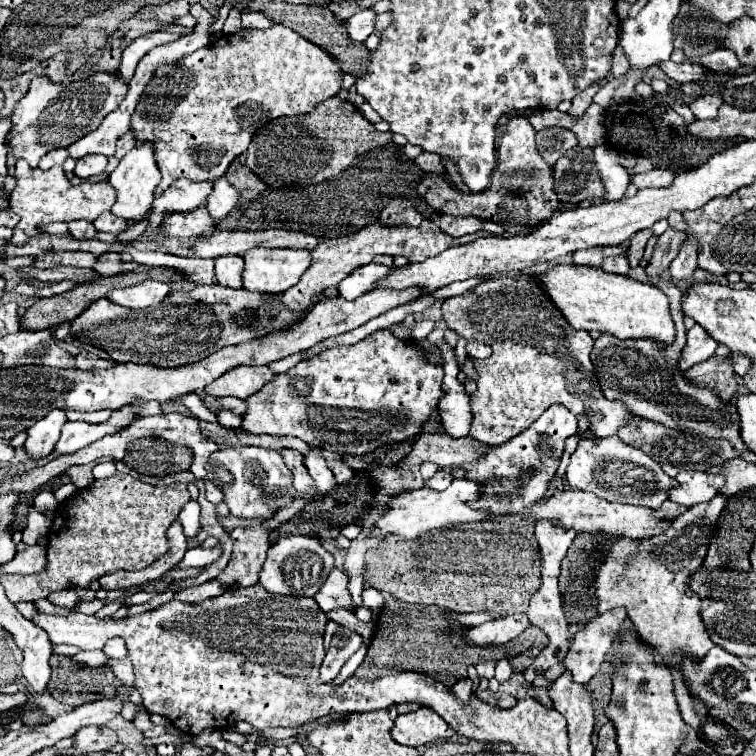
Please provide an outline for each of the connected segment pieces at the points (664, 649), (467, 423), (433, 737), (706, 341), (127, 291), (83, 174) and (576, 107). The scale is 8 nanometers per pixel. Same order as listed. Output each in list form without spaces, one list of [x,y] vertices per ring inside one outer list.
[[[715,496],[711,502],[703,502],[697,506],[691,506],[685,514],[677,516],[669,530],[665,534],[653,536],[649,540],[617,540],[613,542],[613,550],[607,552],[605,562],[597,568],[597,596],[599,596],[598,614],[603,614],[605,610],[611,610],[615,606],[623,606],[627,610],[630,620],[637,626],[641,638],[653,646],[661,656],[669,658],[673,654],[679,654],[677,662],[669,662],[671,668],[681,672],[681,662],[685,658],[703,658],[715,644],[709,640],[709,634],[701,622],[701,600],[699,596],[689,588],[687,580],[693,570],[699,570],[703,564],[703,558],[707,554],[709,538],[713,536],[715,522],[727,502],[727,496]]]
[[[443,362],[443,368],[445,368],[443,386],[447,390],[447,396],[443,396],[443,400],[439,402],[439,416],[441,416],[441,422],[445,424],[445,430],[451,432],[453,438],[463,438],[469,434],[469,428],[473,422],[471,418],[473,412],[469,406],[471,396],[465,392],[463,384],[457,380],[459,368],[447,362]]]
[[[427,706],[419,708],[417,712],[397,716],[391,728],[391,738],[397,744],[405,744],[411,748],[441,742],[453,738],[455,734],[457,732],[451,730],[451,726],[435,710],[429,710]]]
[[[695,324],[691,330],[687,330],[687,344],[685,344],[685,350],[679,360],[679,370],[685,372],[689,366],[711,358],[715,354],[717,346],[719,344],[699,324]]]
[[[145,280],[135,286],[127,288],[115,288],[111,290],[105,298],[113,304],[125,306],[125,308],[149,308],[149,306],[159,306],[161,300],[171,292],[169,284],[155,282],[155,280]]]
[[[93,154],[93,156],[85,156],[77,162],[73,174],[81,180],[87,180],[91,176],[97,176],[97,174],[103,174],[107,166],[107,158],[105,156],[99,156],[99,154]]]
[[[593,84],[593,86],[589,86],[587,90],[583,90],[581,94],[577,94],[577,96],[571,100],[571,108],[569,108],[567,114],[569,114],[571,118],[583,116],[585,110],[593,104],[593,96],[597,94],[597,90],[599,90],[599,84]]]

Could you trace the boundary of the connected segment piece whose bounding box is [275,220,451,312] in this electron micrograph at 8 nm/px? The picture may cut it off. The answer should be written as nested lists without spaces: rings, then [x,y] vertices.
[[[423,220],[419,228],[401,224],[401,226],[381,226],[381,224],[371,224],[355,234],[335,238],[335,240],[321,240],[313,250],[311,250],[311,266],[305,270],[297,286],[289,288],[285,294],[277,294],[275,300],[281,302],[289,312],[303,312],[317,300],[331,300],[335,298],[335,286],[351,274],[355,268],[369,264],[373,256],[377,254],[389,254],[389,256],[405,256],[409,262],[423,262],[429,256],[437,256],[445,248],[451,246],[451,236],[443,234],[431,220]]]

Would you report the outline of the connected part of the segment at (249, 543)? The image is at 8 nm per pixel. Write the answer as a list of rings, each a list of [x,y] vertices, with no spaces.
[[[261,522],[253,526],[239,526],[231,532],[233,556],[229,560],[229,566],[219,574],[219,582],[227,590],[257,584],[259,570],[271,546],[271,532],[273,528],[267,528]]]

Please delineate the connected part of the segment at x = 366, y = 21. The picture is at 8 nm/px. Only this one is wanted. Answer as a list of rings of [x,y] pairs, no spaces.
[[[361,10],[361,12],[353,14],[345,22],[345,30],[347,30],[349,40],[363,42],[373,32],[373,18],[375,18],[375,12],[371,12],[371,10]]]

